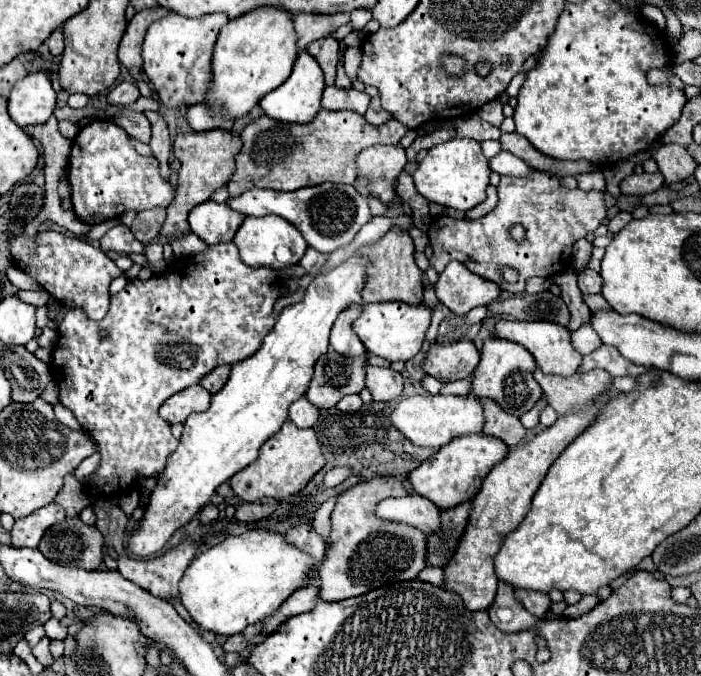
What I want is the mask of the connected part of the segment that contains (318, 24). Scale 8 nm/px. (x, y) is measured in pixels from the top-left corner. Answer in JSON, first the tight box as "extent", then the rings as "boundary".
{"extent":[293,13,349,51],"boundary":[[[337,13],[337,15],[295,15],[293,25],[299,35],[297,49],[303,51],[311,41],[327,37],[337,27],[349,23],[349,13]]]}

